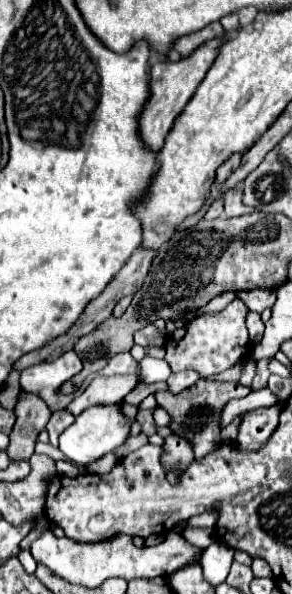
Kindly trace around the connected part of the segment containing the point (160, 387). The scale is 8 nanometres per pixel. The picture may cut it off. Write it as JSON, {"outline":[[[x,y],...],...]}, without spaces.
{"outline":[[[157,382],[157,384],[139,384],[134,388],[129,394],[124,398],[125,402],[133,404],[134,406],[139,406],[139,404],[151,393],[157,391],[166,391],[167,384],[165,382]]]}

